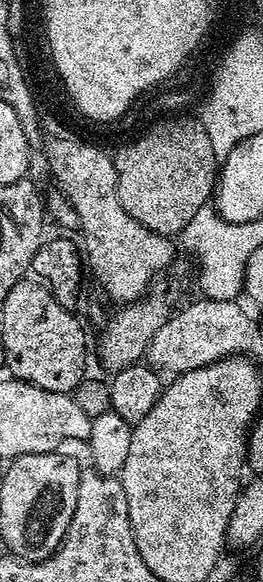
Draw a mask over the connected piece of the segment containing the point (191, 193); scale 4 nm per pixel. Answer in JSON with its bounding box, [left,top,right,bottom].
[114,116,218,238]

